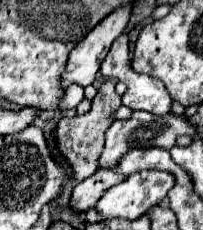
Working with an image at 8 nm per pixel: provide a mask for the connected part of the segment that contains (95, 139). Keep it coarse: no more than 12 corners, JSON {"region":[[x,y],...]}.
{"region":[[107,79],[91,111],[61,117],[55,141],[83,181],[97,171],[99,151],[121,95]]}

